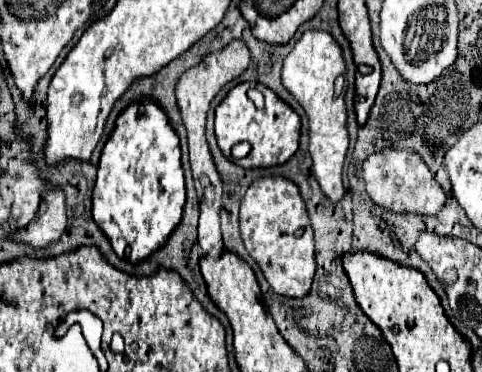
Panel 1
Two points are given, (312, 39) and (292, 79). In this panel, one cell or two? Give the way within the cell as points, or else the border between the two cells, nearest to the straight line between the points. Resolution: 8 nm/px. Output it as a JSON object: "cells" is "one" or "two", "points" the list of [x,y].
{"cells":"one","points":[[296,58]]}

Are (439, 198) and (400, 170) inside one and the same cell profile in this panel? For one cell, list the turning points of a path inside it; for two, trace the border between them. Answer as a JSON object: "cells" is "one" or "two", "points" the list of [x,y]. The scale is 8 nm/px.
{"cells":"one","points":[[417,192]]}

